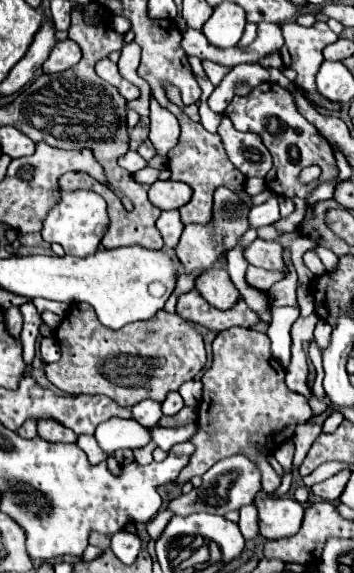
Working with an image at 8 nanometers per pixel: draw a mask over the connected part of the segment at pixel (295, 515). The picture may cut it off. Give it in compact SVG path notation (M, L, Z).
M274 497L262 499L258 503L260 533L266 539L284 539L292 537L304 519L304 507L292 497Z

